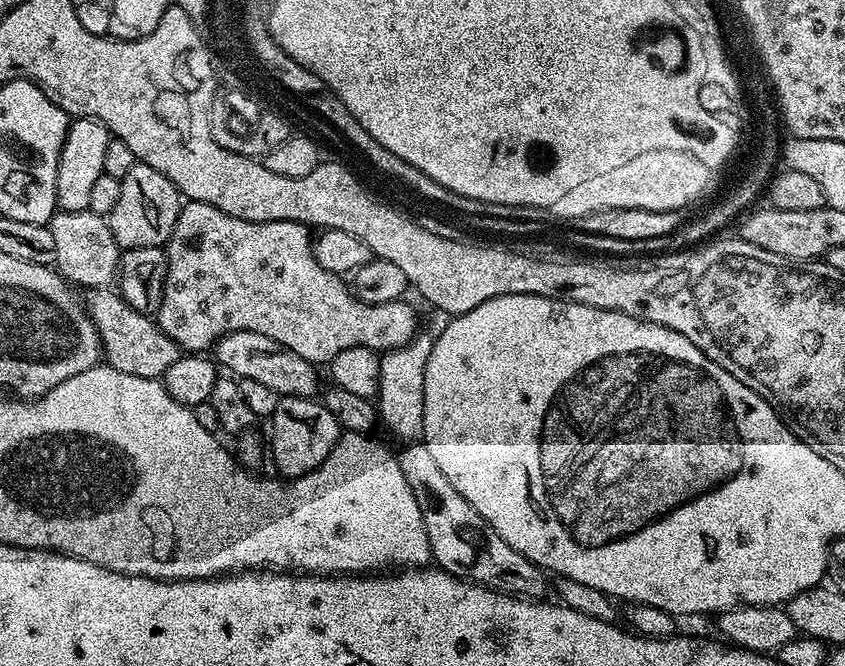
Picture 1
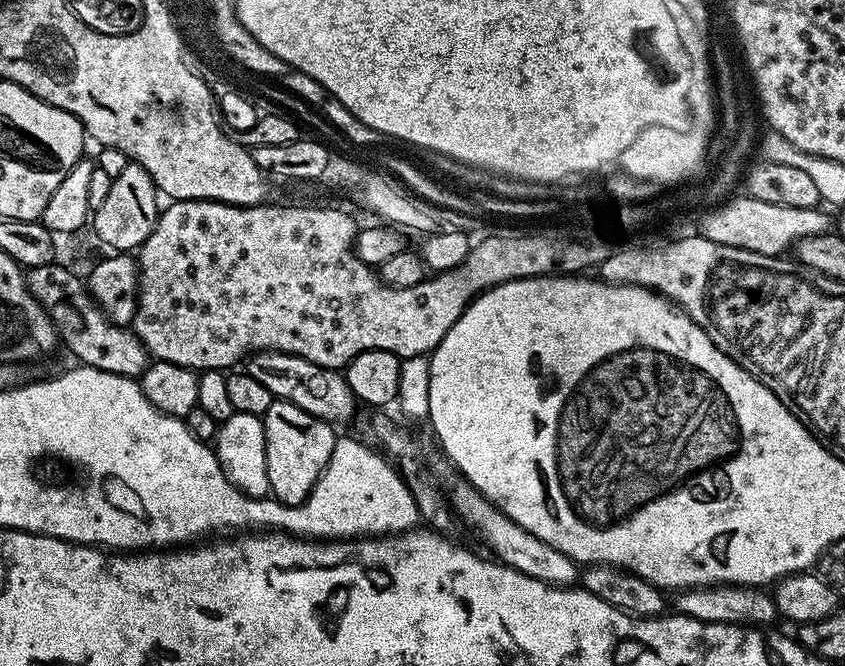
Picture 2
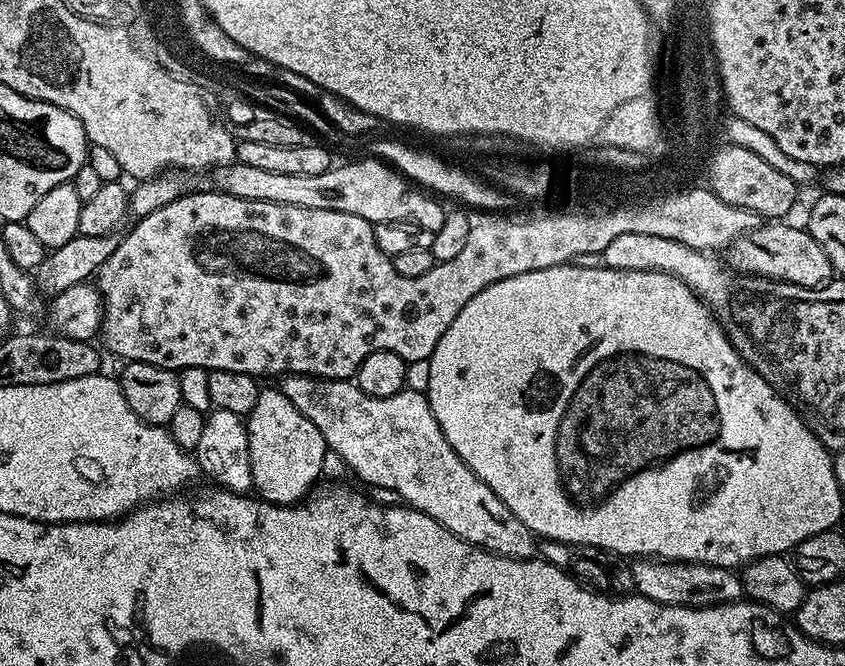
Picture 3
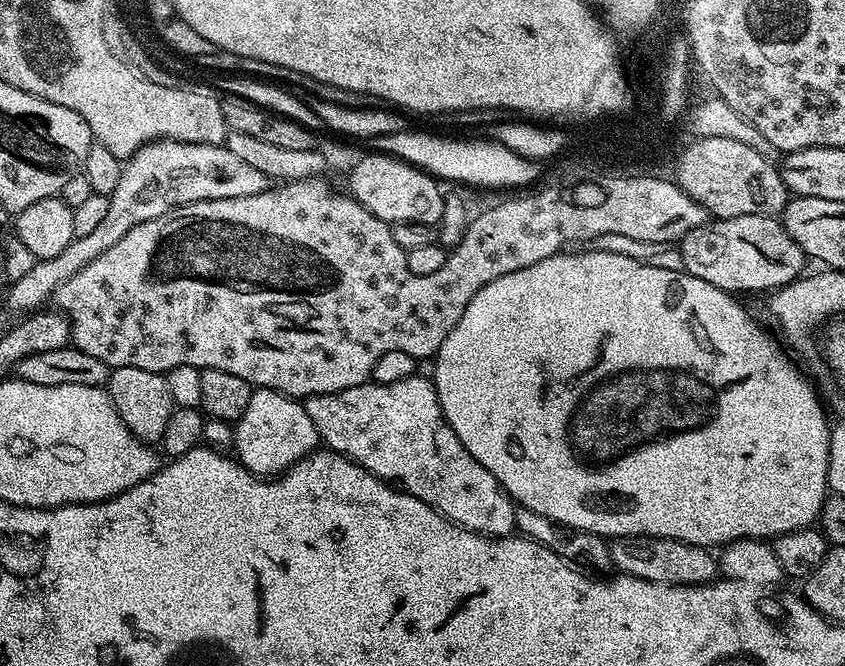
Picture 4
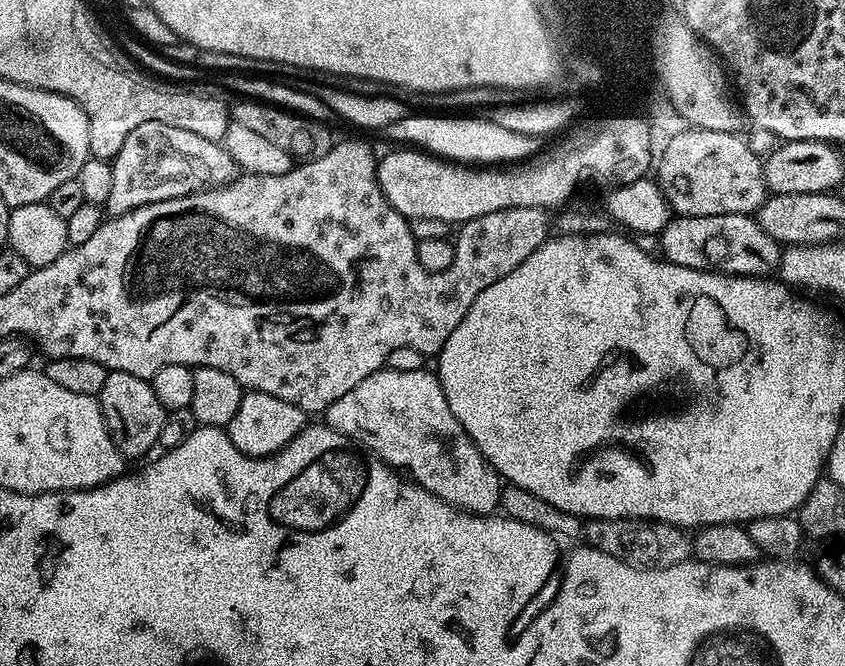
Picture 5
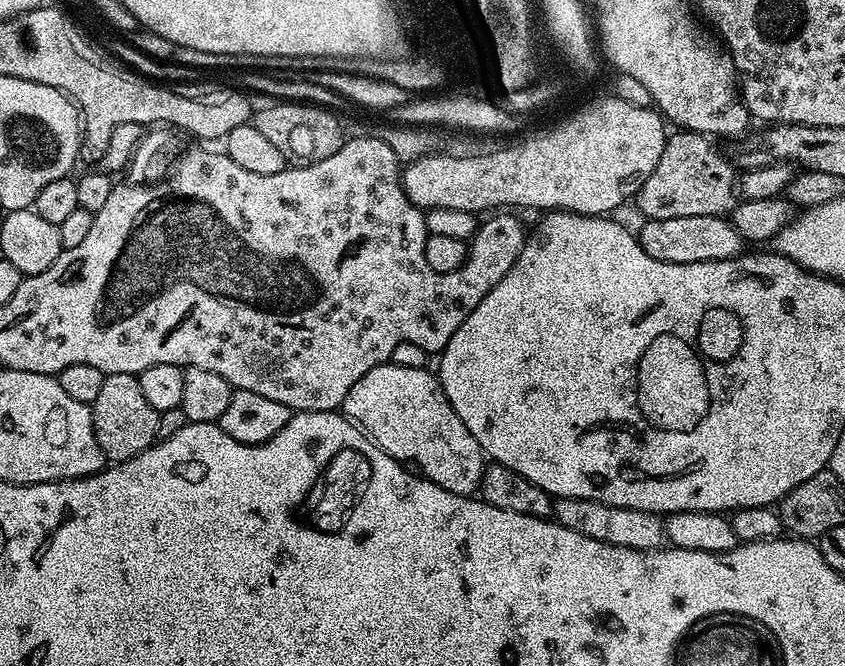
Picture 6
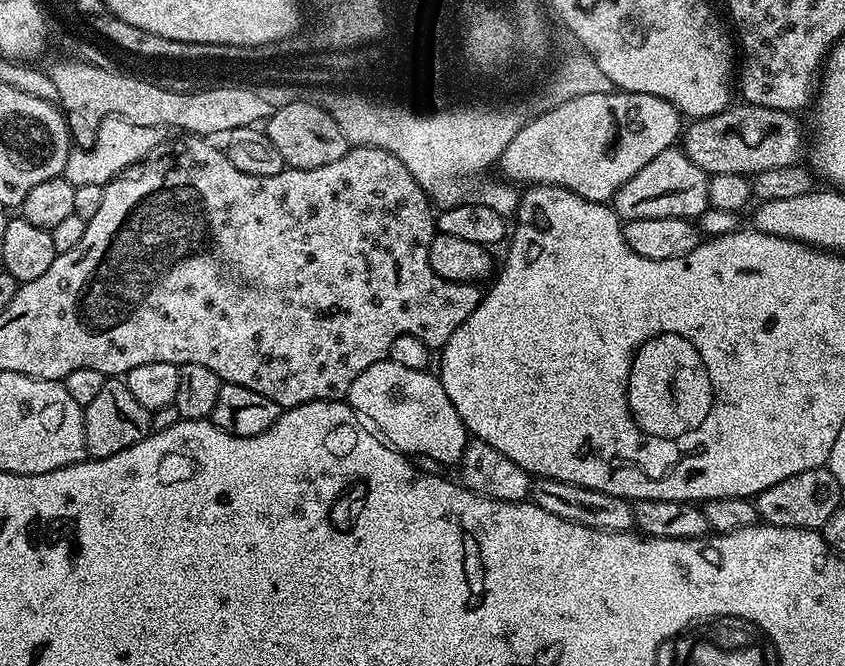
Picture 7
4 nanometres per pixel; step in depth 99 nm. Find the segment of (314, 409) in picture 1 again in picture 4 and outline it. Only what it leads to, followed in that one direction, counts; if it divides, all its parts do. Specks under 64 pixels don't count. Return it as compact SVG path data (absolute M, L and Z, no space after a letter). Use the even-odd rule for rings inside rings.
M253 387L242 418L234 424L235 459L249 468L253 476L261 478L279 477L299 460L311 456L320 443L318 430L314 422L310 422L303 403L269 388Z

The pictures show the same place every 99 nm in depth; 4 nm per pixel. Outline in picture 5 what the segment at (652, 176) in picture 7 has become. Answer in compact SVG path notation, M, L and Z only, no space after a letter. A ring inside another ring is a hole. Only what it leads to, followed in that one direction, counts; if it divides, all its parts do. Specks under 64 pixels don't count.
M690 126L671 139L660 162L655 165L654 179L659 184L669 209L676 216L746 216L756 213L763 206L770 195L764 181L764 166L761 157L756 157L755 150L742 137L743 135L734 132L702 130Z

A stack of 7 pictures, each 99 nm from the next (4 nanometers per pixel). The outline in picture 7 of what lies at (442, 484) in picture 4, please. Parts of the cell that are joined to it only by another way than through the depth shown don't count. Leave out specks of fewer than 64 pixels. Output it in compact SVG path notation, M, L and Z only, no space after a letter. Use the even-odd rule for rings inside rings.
M387 358L379 360L374 362L374 366L366 366L366 370L354 378L346 404L353 408L353 413L361 412L365 421L373 420L379 435L398 451L425 456L436 464L456 466L466 450L470 433L458 410L454 410L454 402L446 398L439 375L432 373L431 376L430 373L428 370L410 370L410 366L398 366L398 362Z

